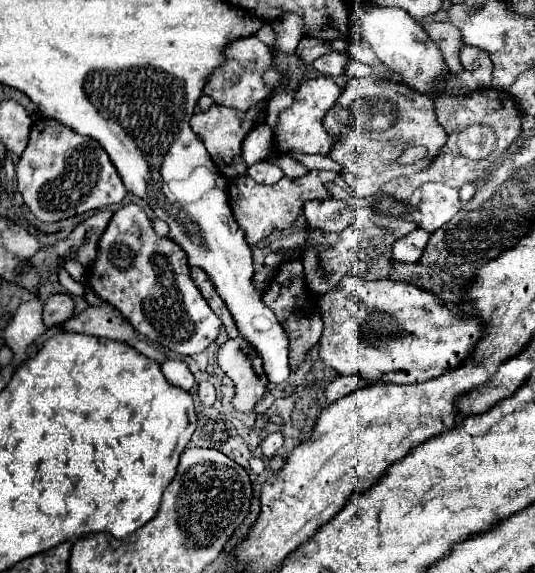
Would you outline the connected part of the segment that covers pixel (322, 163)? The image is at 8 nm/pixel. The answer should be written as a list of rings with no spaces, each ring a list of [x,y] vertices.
[[[293,155],[293,157],[297,157],[301,163],[305,163],[305,167],[311,167],[311,169],[331,169],[331,171],[341,175],[341,167],[333,159],[323,159],[323,155]]]

